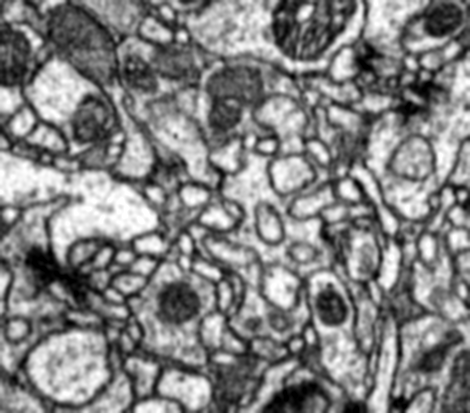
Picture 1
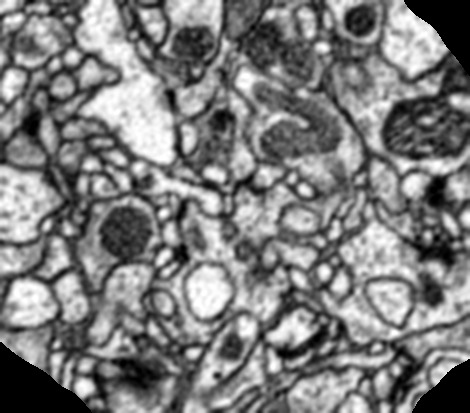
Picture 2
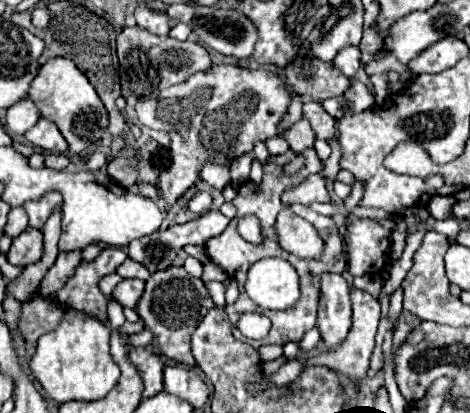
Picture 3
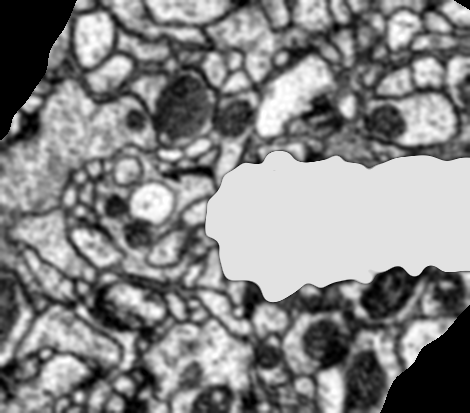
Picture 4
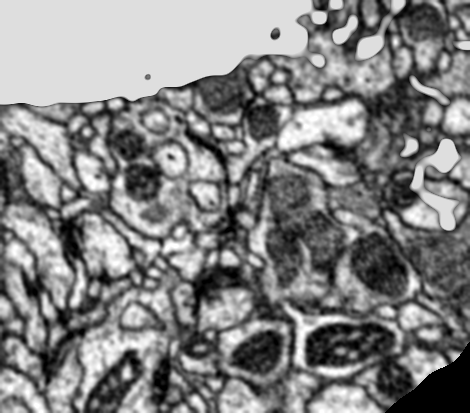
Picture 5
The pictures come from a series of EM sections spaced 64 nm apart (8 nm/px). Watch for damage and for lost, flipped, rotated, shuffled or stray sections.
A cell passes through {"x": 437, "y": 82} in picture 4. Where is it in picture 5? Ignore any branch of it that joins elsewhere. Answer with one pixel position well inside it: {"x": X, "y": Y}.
{"x": 467, "y": 169}

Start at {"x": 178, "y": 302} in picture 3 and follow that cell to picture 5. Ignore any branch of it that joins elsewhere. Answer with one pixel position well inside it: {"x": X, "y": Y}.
{"x": 222, "y": 93}

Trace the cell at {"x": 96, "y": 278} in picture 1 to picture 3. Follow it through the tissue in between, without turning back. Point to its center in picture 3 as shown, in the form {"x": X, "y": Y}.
{"x": 108, "y": 284}

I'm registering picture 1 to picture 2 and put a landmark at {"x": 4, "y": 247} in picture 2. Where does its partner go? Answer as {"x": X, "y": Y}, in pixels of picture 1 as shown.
{"x": 103, "y": 400}

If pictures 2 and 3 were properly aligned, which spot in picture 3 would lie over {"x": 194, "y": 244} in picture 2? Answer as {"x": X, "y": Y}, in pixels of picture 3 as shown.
{"x": 233, "y": 262}

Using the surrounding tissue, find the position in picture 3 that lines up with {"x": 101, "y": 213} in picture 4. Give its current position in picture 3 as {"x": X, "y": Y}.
{"x": 304, "y": 322}

